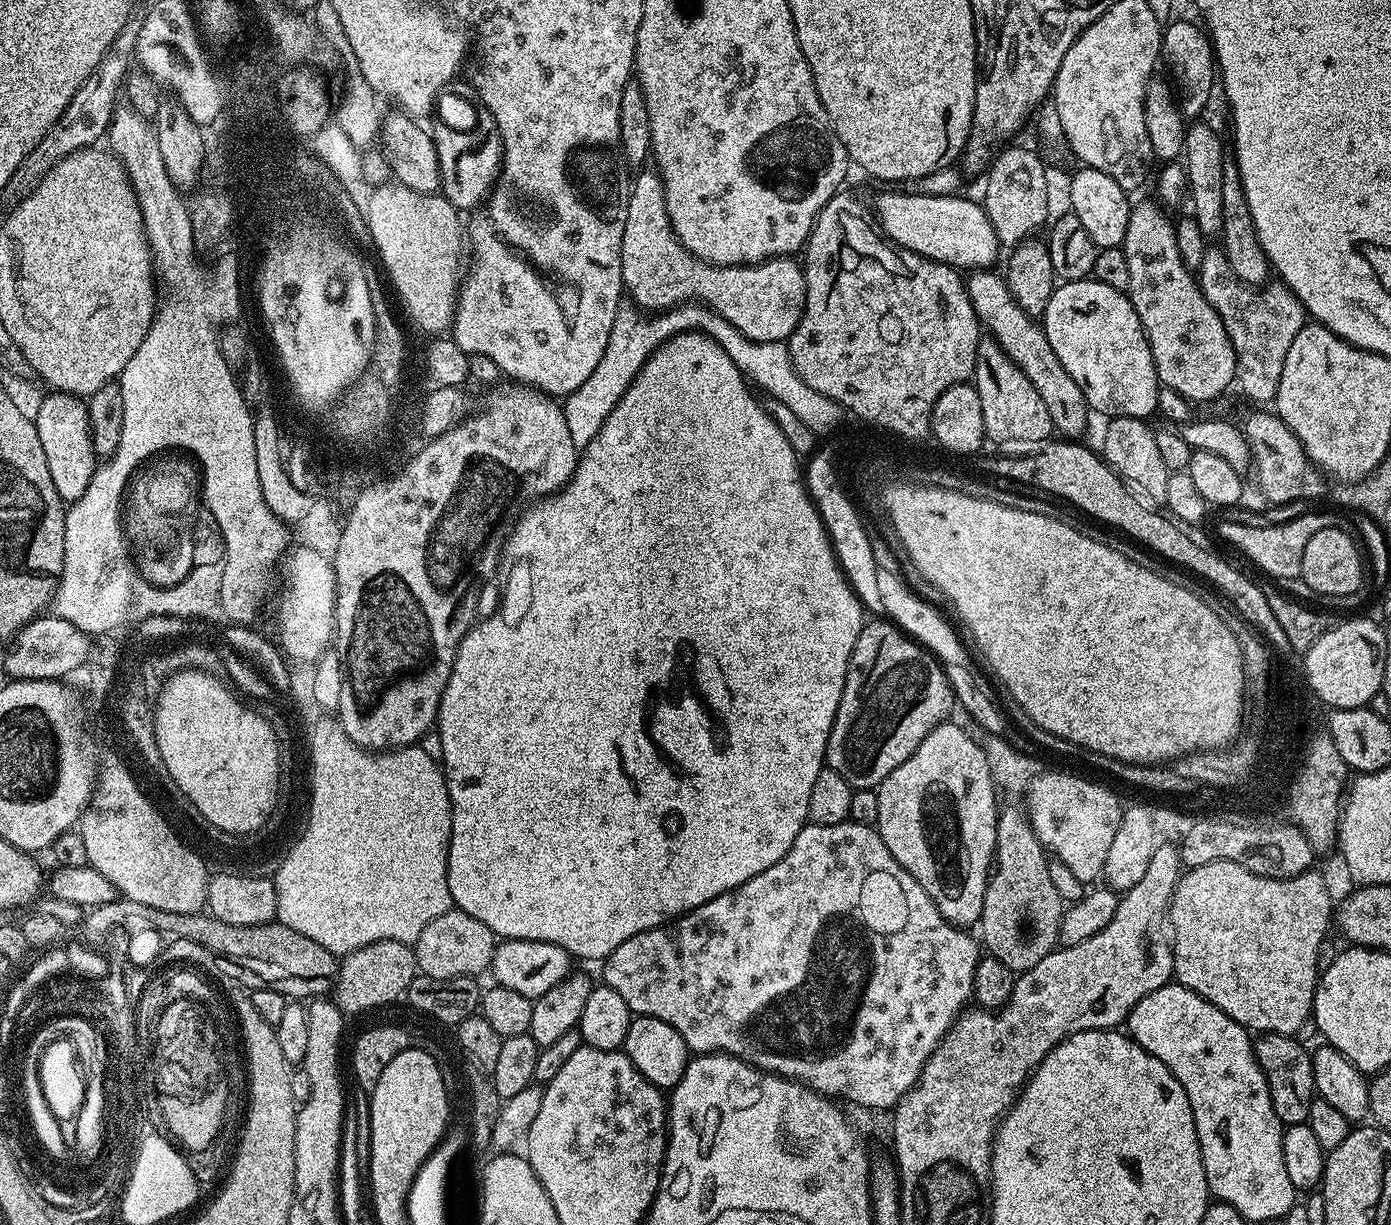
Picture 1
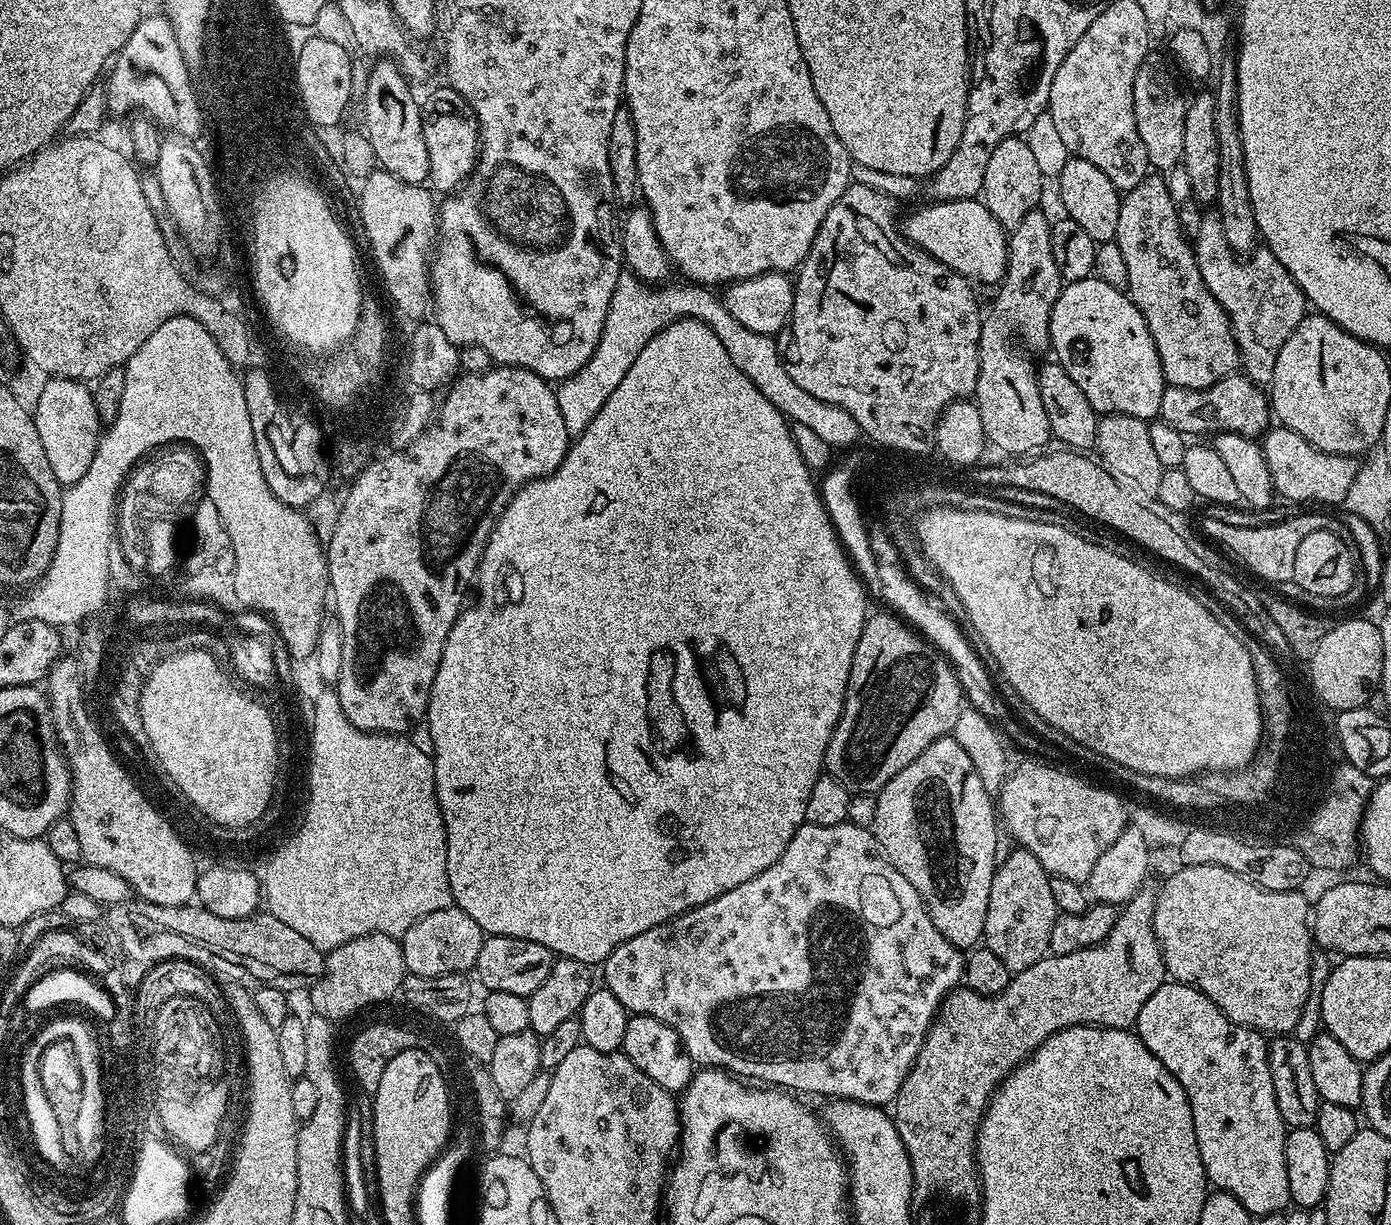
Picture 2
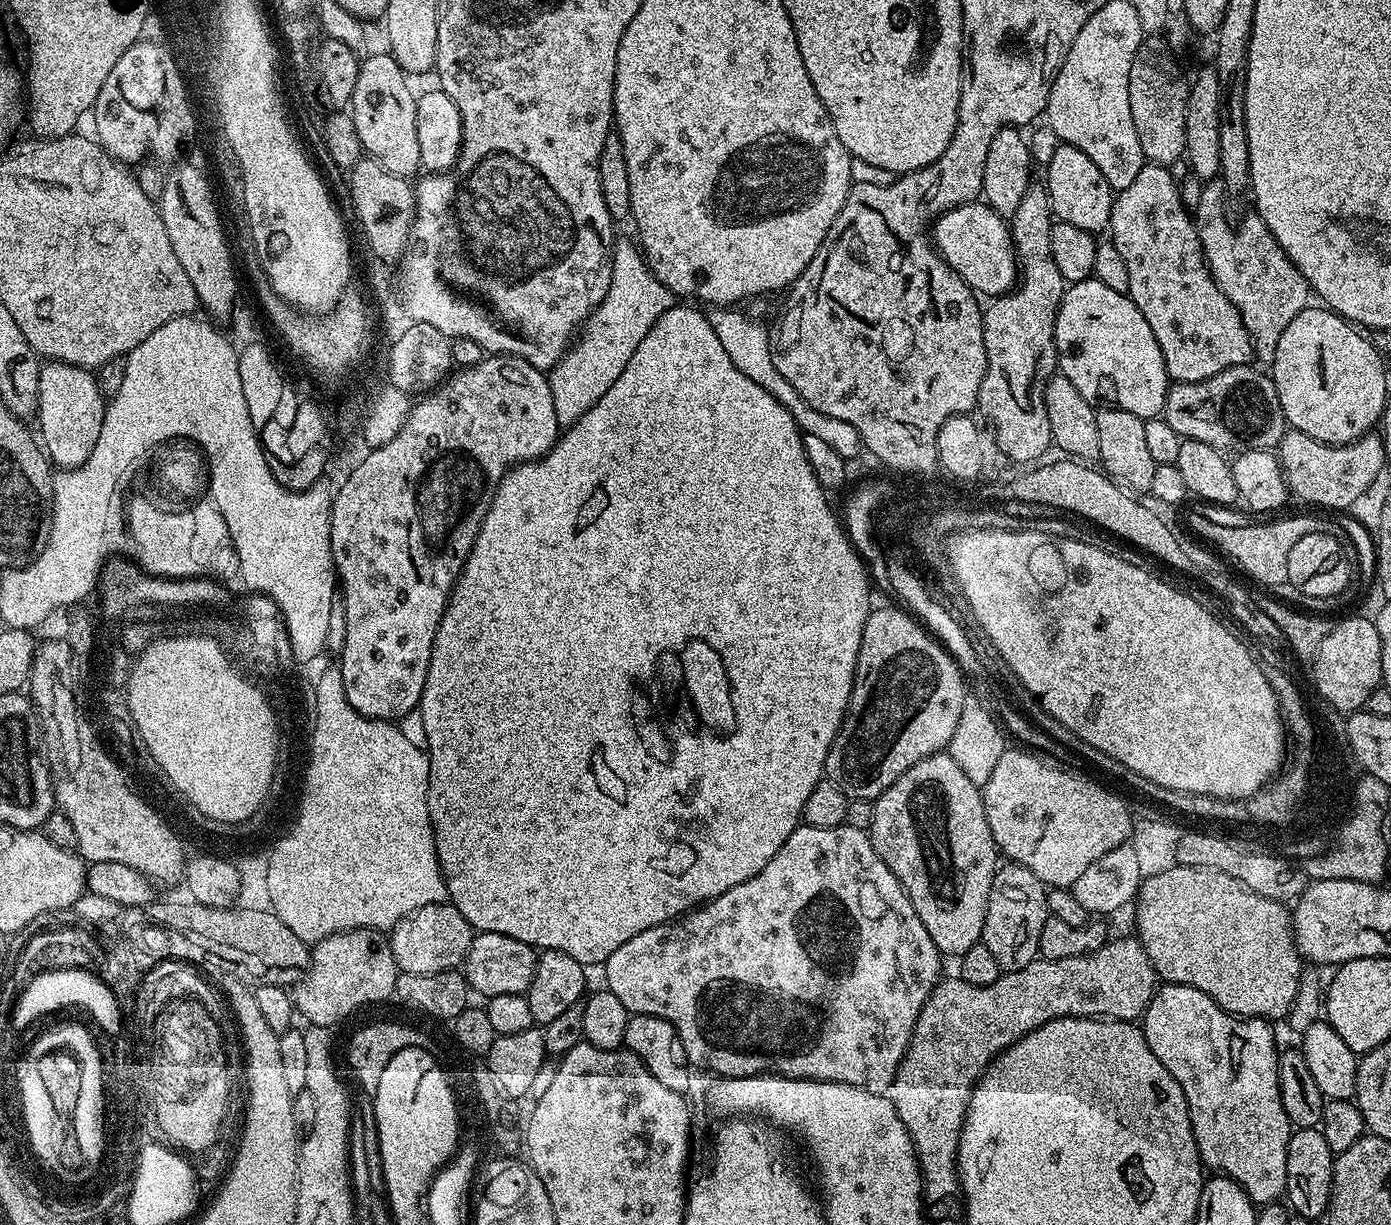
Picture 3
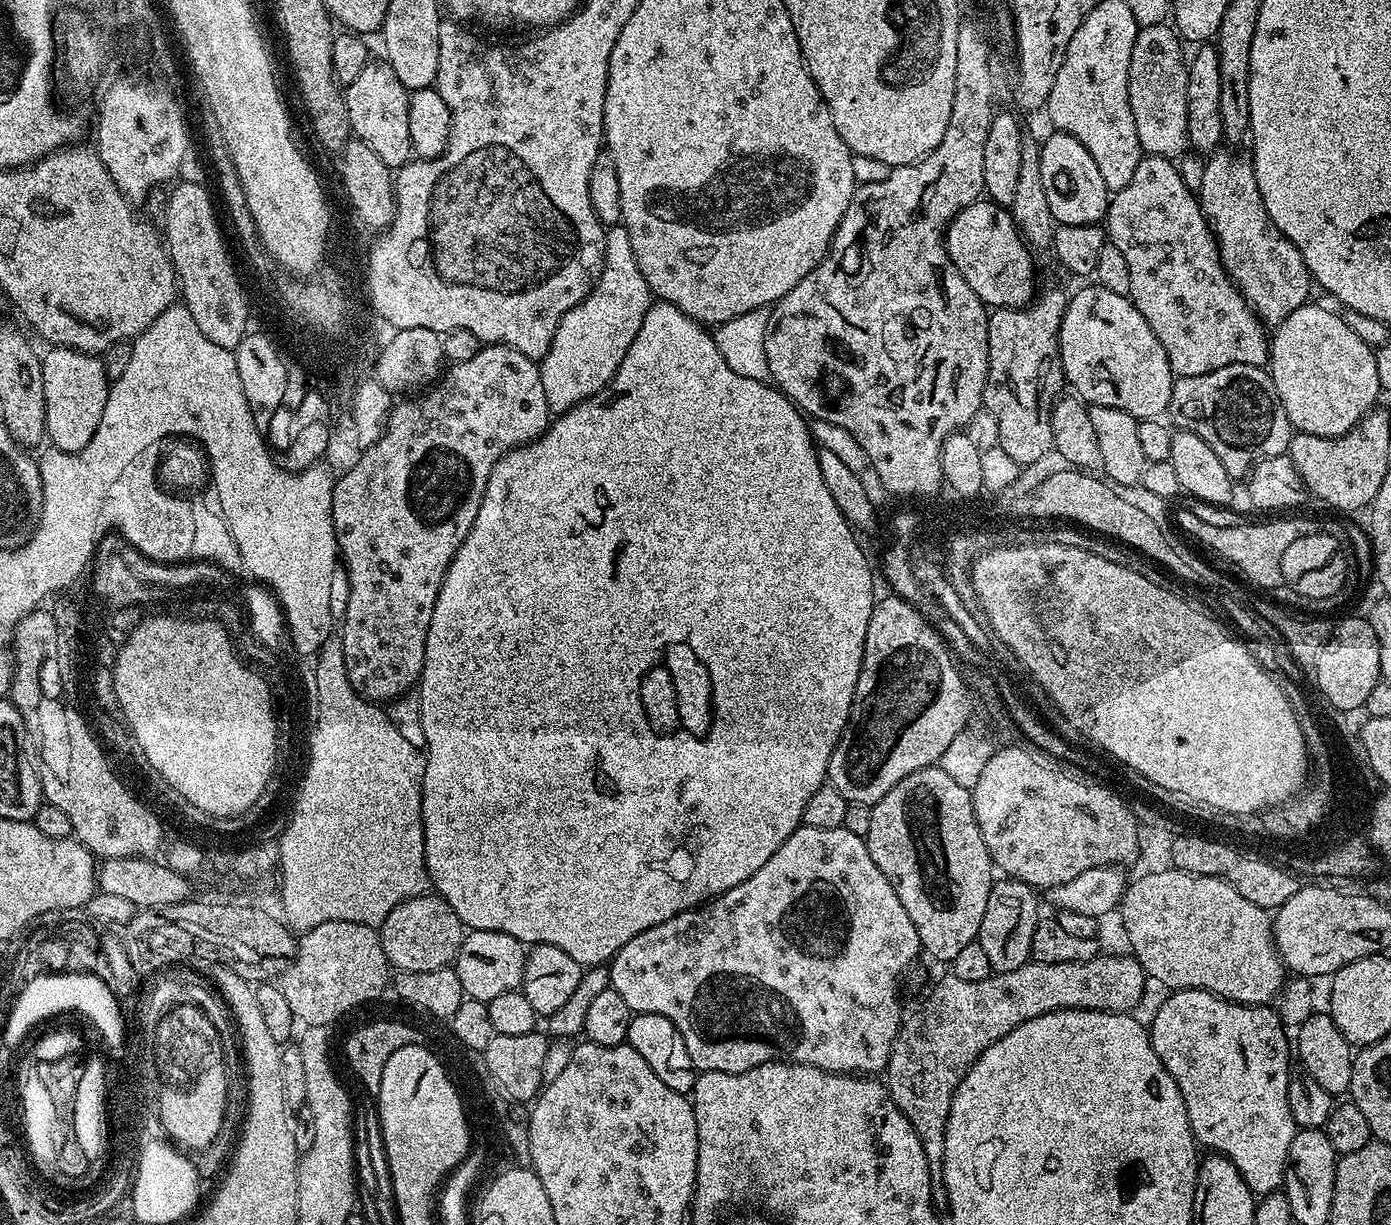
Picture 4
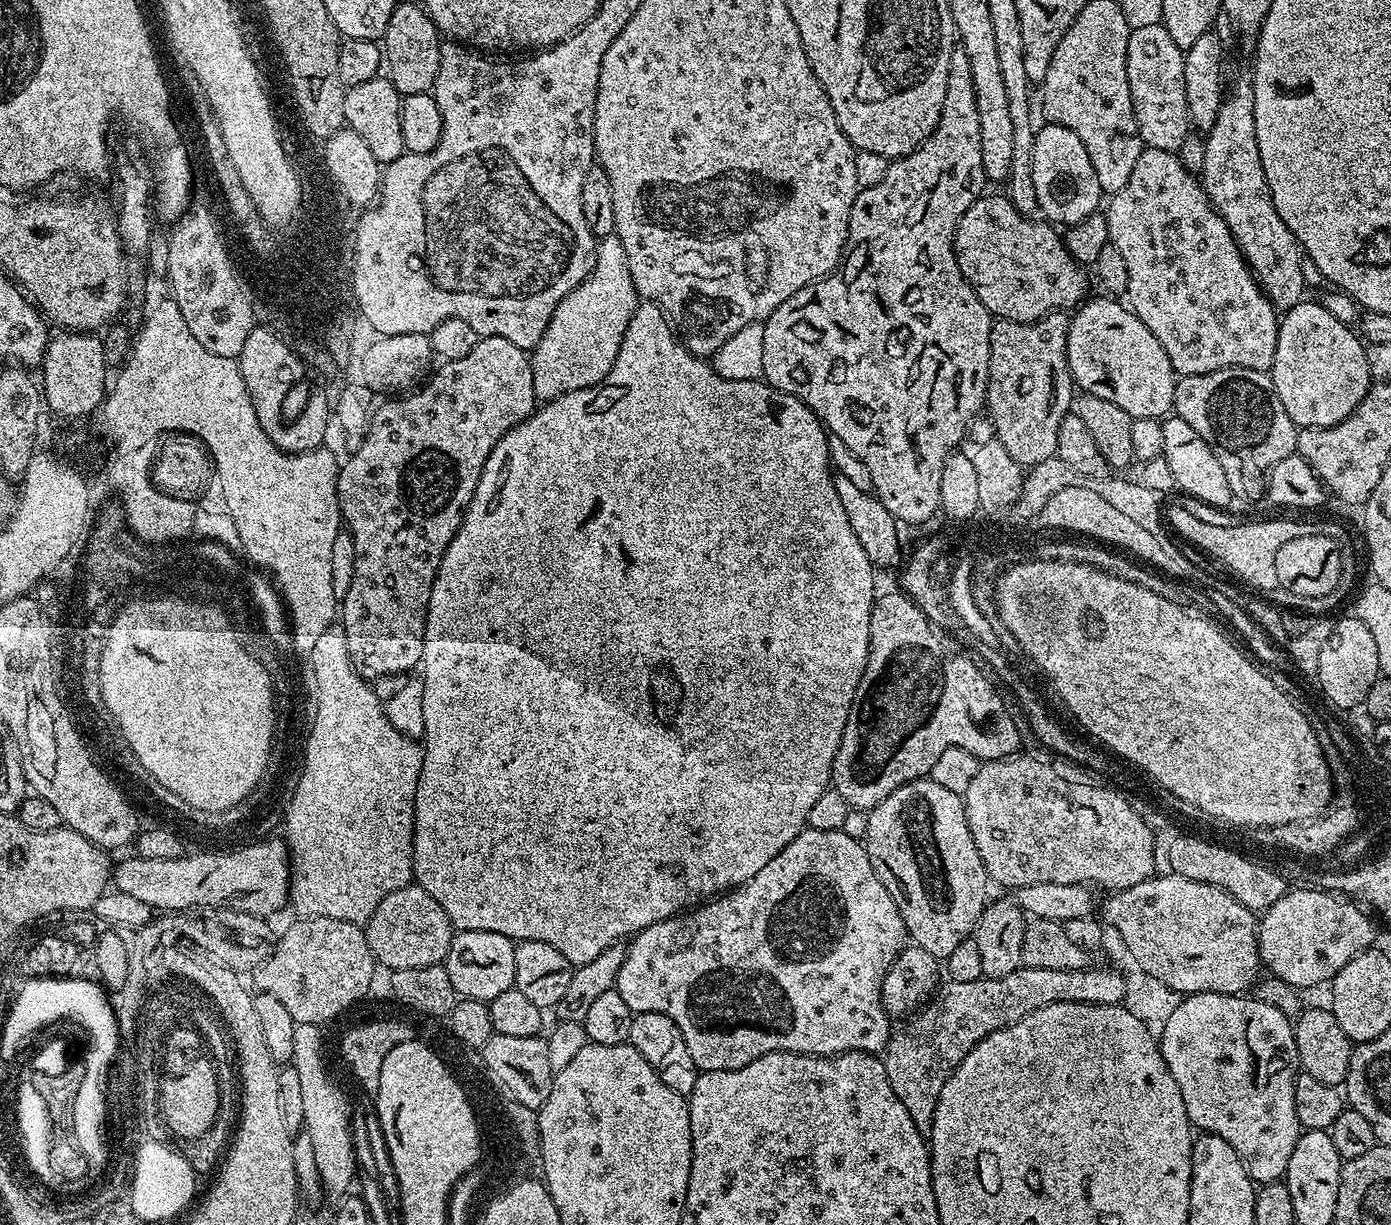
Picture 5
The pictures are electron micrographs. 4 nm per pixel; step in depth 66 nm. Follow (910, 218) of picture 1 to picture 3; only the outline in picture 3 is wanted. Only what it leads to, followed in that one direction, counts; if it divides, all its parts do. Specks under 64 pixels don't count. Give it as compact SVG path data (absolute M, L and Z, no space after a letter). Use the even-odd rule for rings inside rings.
M973 202L944 212L936 219L930 236L942 259L981 297L995 298L1016 287L1018 265L1009 221L987 204Z

